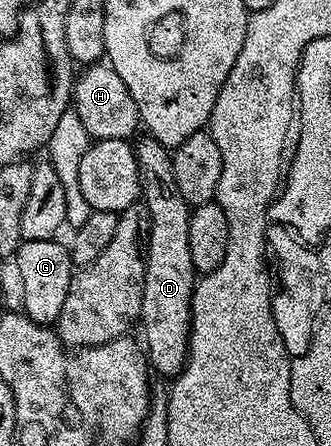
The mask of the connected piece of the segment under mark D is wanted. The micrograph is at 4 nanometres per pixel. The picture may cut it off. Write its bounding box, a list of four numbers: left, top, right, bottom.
[134,135,196,379]

